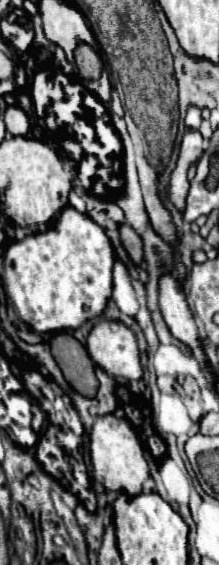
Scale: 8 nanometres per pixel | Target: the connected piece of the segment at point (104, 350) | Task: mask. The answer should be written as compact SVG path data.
M110 319L98 321L86 339L86 349L92 361L112 377L124 377L128 381L142 377L136 335L124 323Z

